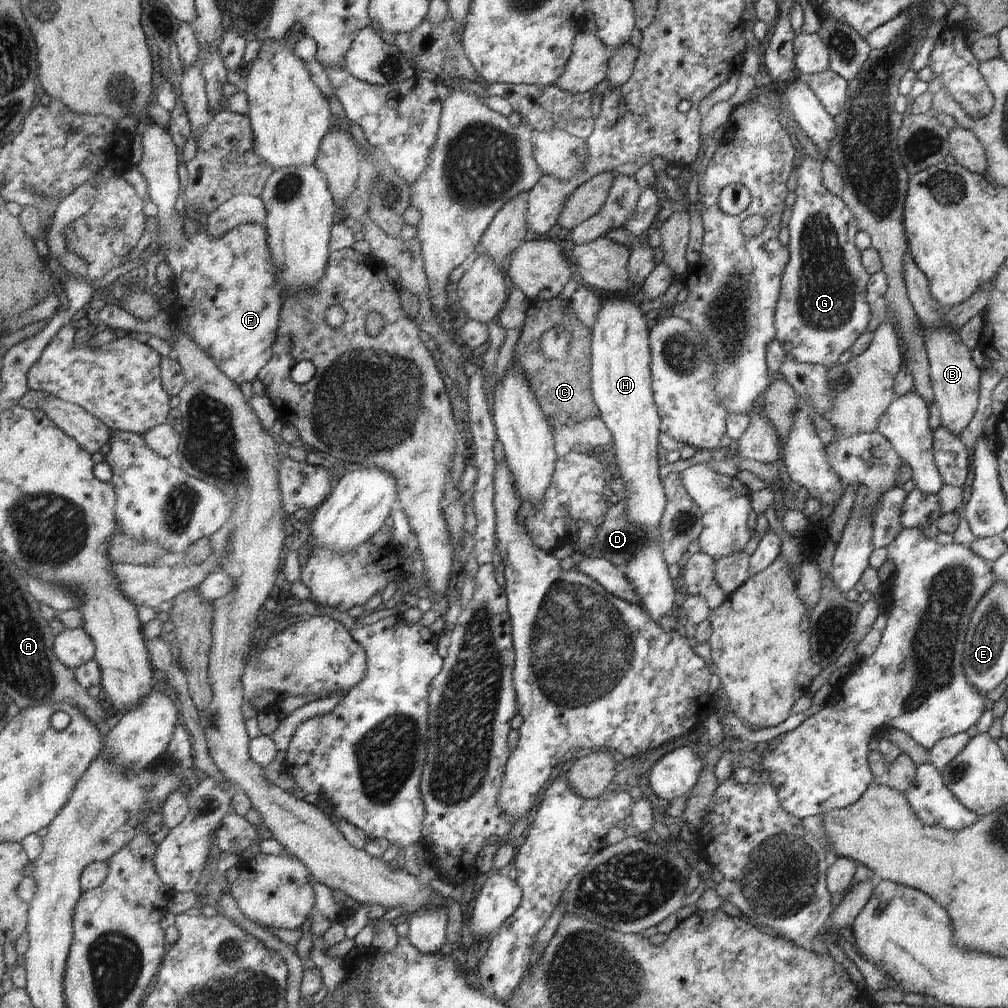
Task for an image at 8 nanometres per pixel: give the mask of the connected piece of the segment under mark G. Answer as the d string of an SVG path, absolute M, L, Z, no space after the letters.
M798 150L795 201L788 219L786 244L788 261L780 276L779 294L774 310L774 338L781 345L785 355L795 362L807 365L833 366L839 354L849 350L857 337L865 331L870 319L867 307L866 284L869 275L860 263L860 251L854 245L858 231L855 217L840 197L832 195L821 182L820 164Z

